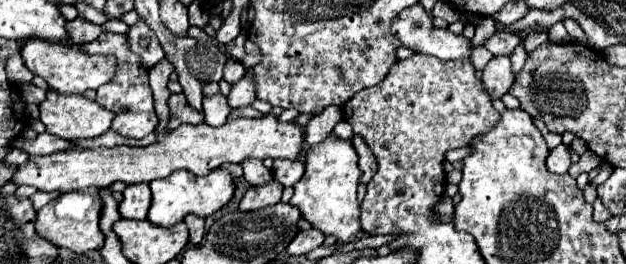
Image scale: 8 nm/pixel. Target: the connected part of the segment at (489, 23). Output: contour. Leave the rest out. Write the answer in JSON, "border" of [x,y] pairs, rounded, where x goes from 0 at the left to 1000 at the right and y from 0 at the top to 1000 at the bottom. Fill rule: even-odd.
{"border":[[[775,68],[768,91],[762,91],[759,106],[759,136],[756,136],[756,174],[768,174],[781,136],[791,129],[791,76],[788,68]]]}

